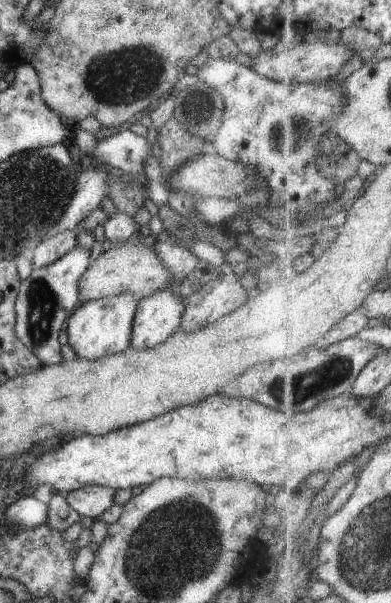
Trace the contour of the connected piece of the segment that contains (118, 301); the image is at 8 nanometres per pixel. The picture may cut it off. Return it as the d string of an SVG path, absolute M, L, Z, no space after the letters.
M128 293L98 297L78 304L63 325L67 331L67 344L71 346L75 357L93 360L93 358L117 354L126 348L131 340L136 304L137 298Z

